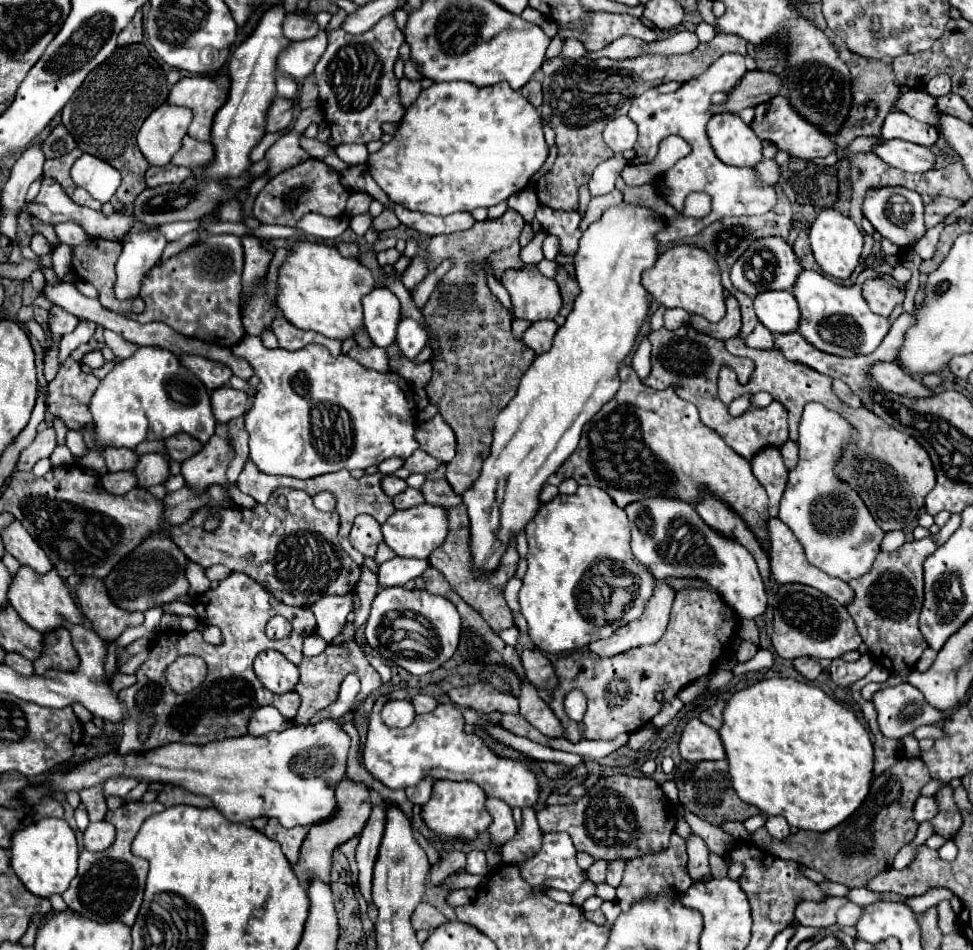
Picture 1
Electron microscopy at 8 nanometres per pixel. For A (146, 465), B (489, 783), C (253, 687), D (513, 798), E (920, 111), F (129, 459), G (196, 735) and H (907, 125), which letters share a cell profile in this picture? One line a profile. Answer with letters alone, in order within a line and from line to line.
A
B D
C G
E
F
H

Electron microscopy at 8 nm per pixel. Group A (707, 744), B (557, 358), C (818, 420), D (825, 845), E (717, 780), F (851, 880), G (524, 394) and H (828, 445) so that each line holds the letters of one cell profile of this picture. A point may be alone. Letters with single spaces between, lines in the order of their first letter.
A
B G
C H
D F
E

